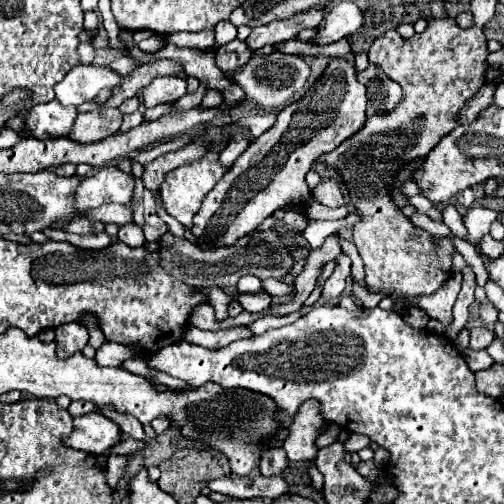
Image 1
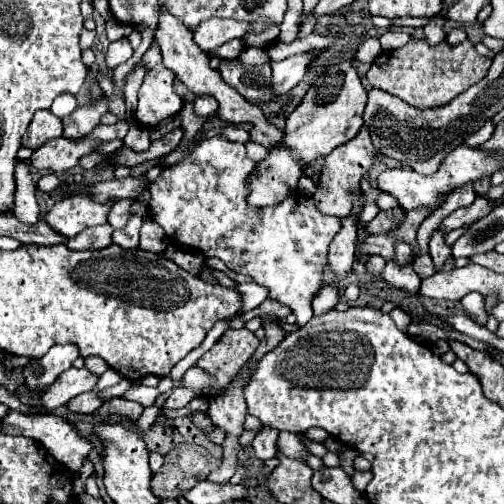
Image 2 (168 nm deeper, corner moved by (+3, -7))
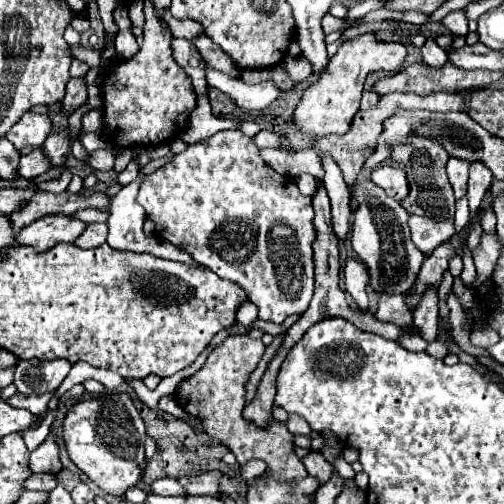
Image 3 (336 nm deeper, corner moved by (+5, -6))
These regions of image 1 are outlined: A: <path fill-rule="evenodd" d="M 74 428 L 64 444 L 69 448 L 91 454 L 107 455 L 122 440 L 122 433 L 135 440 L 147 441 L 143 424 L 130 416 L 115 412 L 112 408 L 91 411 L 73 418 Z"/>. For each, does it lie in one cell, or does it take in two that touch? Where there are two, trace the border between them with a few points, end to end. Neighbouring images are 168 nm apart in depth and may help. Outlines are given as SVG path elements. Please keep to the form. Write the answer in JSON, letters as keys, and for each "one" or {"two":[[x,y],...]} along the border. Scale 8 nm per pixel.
{"A":{"two":[[97,410],[109,417],[123,432]]}}

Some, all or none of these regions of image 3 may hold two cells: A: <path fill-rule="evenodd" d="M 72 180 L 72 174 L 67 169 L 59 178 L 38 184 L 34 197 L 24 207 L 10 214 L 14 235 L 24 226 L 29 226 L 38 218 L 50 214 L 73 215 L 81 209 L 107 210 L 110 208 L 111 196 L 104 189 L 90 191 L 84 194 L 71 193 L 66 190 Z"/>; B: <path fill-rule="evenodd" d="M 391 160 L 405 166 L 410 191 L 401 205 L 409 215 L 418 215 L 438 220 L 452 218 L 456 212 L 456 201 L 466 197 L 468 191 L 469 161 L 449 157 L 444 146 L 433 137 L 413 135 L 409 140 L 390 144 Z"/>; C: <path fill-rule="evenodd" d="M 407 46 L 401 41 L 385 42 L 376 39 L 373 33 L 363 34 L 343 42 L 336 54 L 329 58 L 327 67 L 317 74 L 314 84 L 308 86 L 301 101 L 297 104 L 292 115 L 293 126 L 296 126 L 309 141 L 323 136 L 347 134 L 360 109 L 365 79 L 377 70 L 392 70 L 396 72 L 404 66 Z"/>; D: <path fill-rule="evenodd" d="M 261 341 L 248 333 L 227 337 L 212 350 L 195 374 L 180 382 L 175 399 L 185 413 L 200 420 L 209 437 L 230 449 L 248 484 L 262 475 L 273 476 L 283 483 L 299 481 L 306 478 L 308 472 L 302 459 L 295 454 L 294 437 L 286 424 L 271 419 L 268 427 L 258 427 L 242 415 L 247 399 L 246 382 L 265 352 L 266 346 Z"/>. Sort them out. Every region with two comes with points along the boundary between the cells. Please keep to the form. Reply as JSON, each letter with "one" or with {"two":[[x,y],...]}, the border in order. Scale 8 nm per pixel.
{"A":{"two":[[38,190],[44,189],[55,193],[65,190]]},"B":{"two":[[449,157],[446,161],[445,169],[456,200]]},"C":"one","D":{"two":[[240,465],[251,458],[259,458],[266,464],[265,474]]}}

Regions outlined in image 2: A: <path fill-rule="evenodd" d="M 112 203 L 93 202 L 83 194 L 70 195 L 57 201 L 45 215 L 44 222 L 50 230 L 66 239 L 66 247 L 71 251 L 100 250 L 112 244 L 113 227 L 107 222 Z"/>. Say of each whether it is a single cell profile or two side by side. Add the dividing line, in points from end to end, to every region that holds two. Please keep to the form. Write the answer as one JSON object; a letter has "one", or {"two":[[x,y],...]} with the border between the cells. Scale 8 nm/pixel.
{"A":{"two":[[107,222],[85,228],[66,240]]}}

